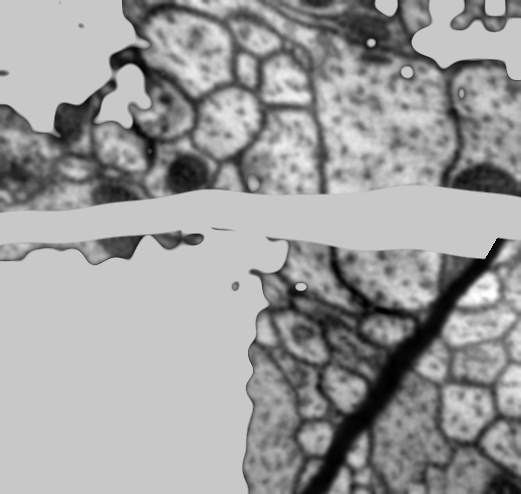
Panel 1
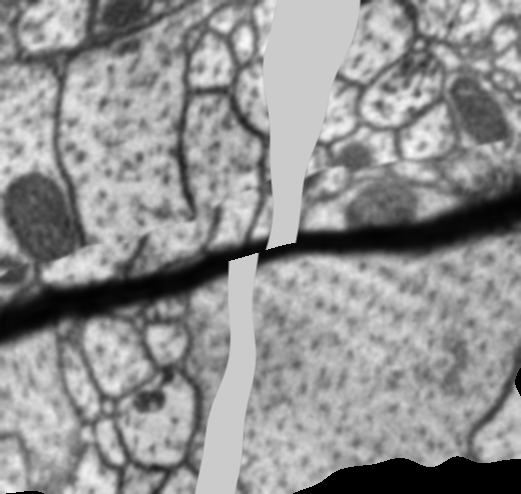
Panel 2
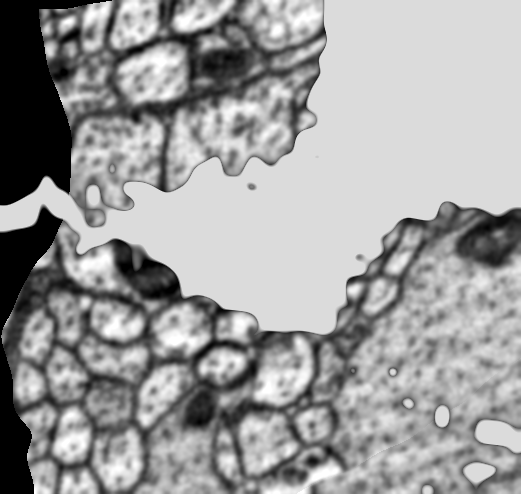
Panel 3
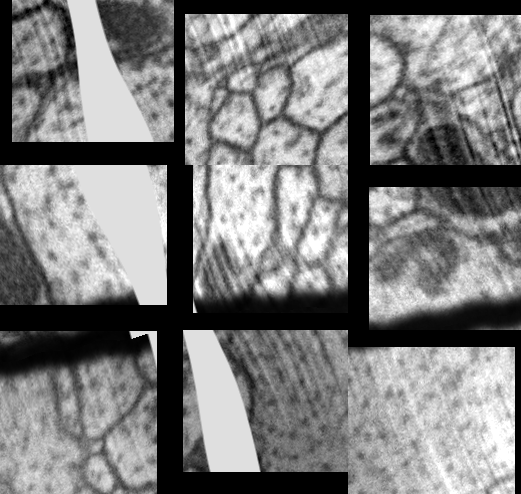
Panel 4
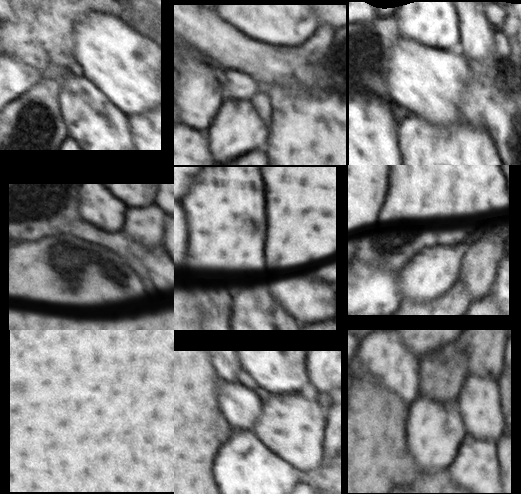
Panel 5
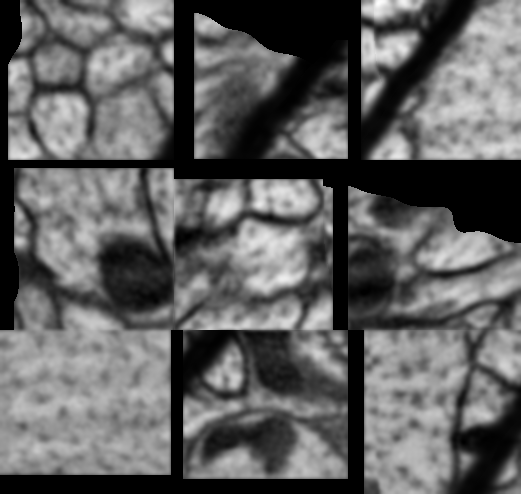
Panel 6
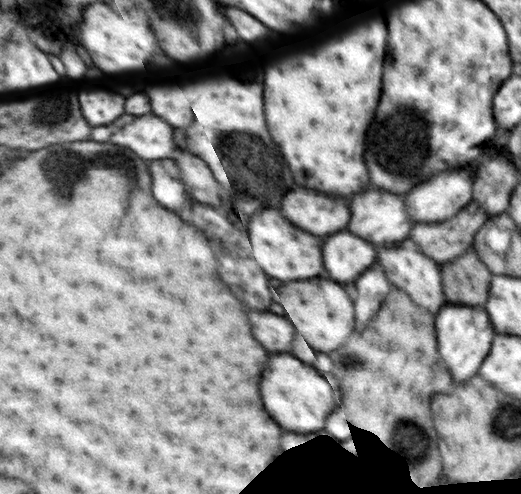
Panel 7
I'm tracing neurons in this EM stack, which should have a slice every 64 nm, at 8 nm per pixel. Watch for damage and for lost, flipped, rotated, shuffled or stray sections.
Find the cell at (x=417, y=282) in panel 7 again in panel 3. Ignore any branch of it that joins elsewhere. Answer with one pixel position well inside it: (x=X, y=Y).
(x=164, y=382)

